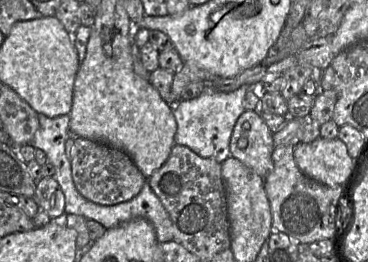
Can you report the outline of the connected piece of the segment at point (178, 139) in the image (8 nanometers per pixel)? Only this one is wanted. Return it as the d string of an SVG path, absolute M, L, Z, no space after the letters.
M262 82L242 86L231 92L221 92L206 85L203 93L197 98L181 100L173 106L173 115L177 123L174 144L183 145L197 155L211 158L219 163L230 154L230 139L239 116L246 110L243 101L247 91L253 91L260 98L264 93Z

